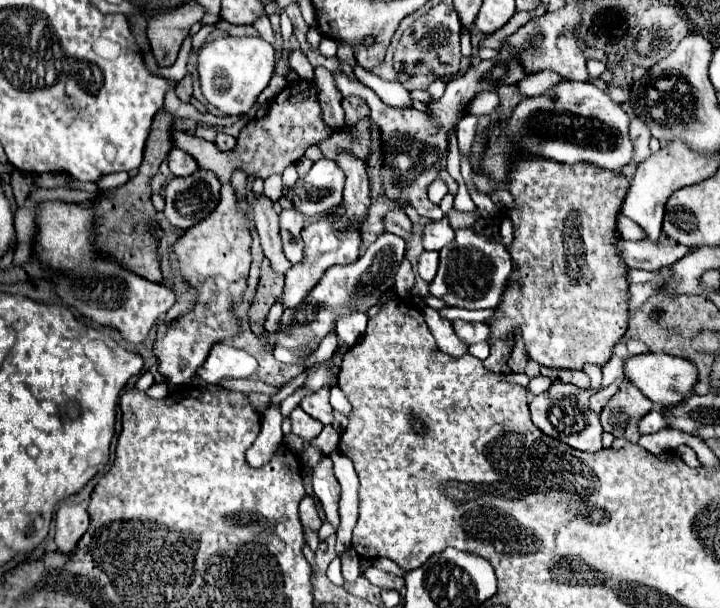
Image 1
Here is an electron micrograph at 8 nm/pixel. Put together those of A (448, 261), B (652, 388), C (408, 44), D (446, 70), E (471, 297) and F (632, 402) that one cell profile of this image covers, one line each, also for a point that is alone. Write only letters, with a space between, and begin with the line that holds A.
A E
B
C D
F

